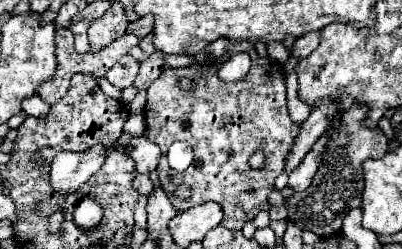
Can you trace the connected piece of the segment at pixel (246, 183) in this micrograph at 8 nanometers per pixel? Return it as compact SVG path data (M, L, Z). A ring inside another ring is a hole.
M253 53L247 77L237 83L225 83L217 77L215 69L219 63L221 61L195 61L183 69L165 67L147 89L145 137L157 143L163 151L157 173L165 193L171 195L181 183L187 183L193 189L189 201L169 197L173 207L181 213L191 205L215 201L223 207L223 227L237 231L259 211L269 211L267 195L273 191L275 177L283 171L285 157L299 133L299 125L295 125L287 113L285 77L275 61ZM181 77L189 77L195 83L195 89L183 91L179 87ZM175 141L187 141L193 147L195 159L185 171L175 171L167 163L167 147ZM255 151L265 155L261 169L249 167L249 157Z

